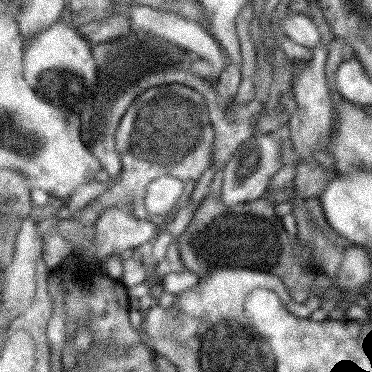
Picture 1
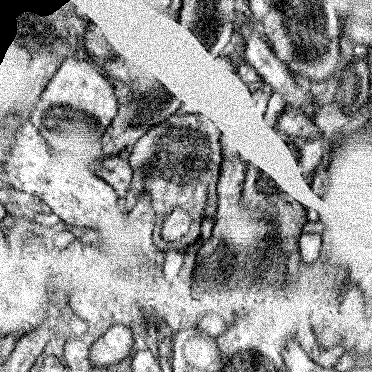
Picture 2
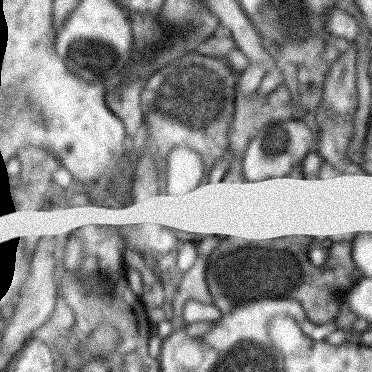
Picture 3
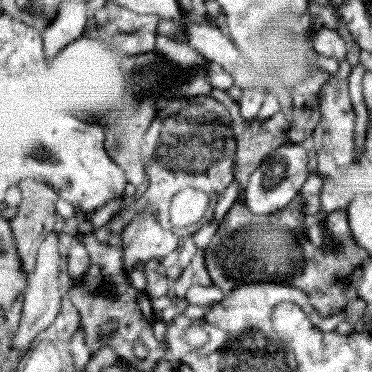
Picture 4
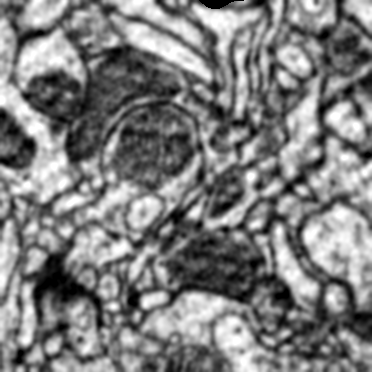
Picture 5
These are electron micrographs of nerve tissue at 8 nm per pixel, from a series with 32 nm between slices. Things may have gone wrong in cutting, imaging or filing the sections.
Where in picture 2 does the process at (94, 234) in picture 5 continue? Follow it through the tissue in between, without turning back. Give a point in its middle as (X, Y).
(142, 218)

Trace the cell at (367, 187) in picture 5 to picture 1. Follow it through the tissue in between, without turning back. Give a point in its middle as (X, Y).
(363, 143)

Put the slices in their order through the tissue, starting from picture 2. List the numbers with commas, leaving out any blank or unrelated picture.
2, 3, 4, 1, 5

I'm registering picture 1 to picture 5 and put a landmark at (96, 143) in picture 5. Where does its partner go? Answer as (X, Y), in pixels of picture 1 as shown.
(108, 129)

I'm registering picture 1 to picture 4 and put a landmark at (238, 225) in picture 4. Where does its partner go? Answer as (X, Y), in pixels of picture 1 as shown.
(214, 213)

